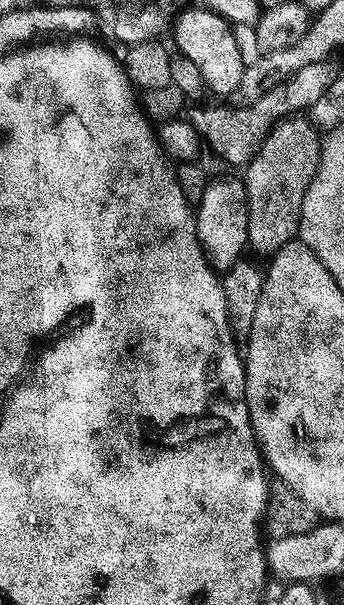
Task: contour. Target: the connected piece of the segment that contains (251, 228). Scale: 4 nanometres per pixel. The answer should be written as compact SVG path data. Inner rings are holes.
M305 116L284 118L263 140L259 152L243 170L247 192L248 249L271 256L283 244L298 237L297 229L303 208L303 196L321 163L323 138L316 126Z

